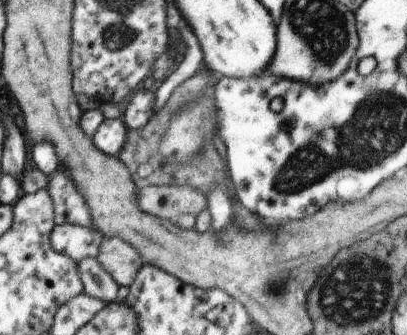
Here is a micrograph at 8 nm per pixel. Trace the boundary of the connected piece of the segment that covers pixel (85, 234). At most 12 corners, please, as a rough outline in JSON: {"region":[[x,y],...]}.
{"region":[[55,224],[52,247],[72,259],[98,259],[96,228]]}

